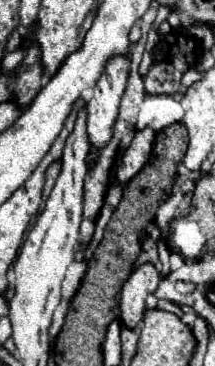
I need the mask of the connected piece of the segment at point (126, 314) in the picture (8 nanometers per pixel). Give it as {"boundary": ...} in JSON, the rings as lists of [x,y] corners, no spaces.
{"boundary":[[[152,263],[140,265],[124,283],[120,293],[120,319],[128,329],[136,329],[146,311],[146,297],[156,291],[160,275]]]}

